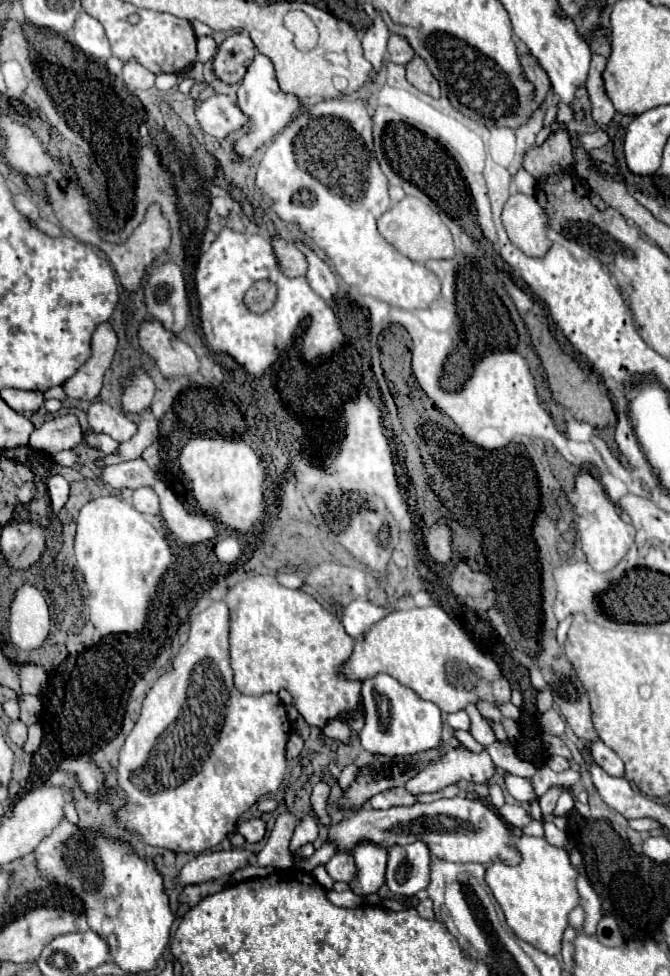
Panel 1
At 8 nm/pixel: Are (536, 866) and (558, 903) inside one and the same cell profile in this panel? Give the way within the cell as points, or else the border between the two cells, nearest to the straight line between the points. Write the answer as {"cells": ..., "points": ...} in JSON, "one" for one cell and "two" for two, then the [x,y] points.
{"cells":"one","points":[[536,881]]}

